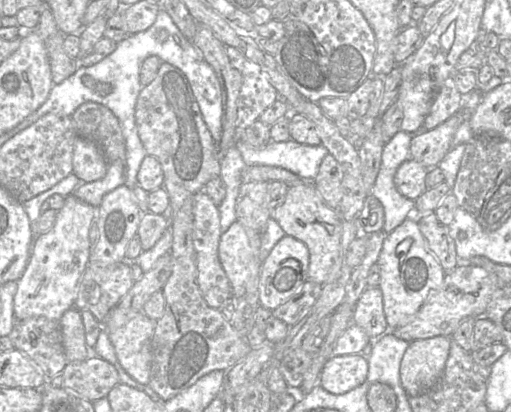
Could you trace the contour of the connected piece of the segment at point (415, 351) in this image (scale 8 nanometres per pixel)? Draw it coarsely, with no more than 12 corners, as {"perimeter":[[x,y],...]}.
{"perimeter":[[449,336],[409,343],[401,384],[418,396],[444,371]]}

